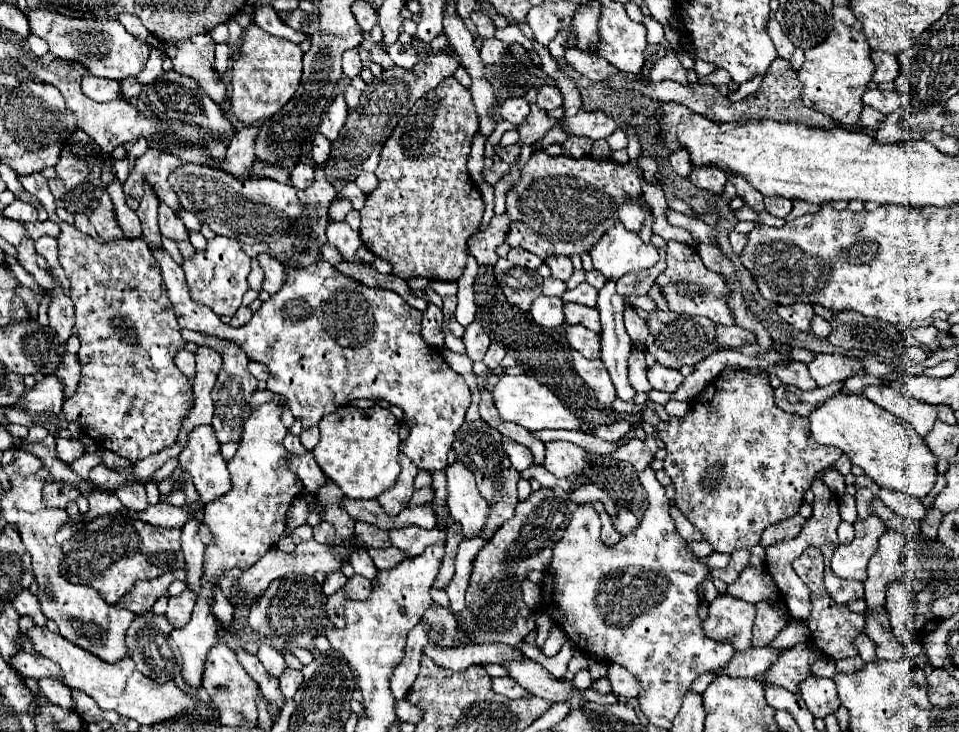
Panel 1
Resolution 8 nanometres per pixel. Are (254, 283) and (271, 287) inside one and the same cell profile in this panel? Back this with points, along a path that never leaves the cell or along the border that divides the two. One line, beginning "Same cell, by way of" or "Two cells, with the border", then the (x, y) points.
Two cells, with the border (255, 260), (261, 266), (261, 269), (264, 273), (262, 289)

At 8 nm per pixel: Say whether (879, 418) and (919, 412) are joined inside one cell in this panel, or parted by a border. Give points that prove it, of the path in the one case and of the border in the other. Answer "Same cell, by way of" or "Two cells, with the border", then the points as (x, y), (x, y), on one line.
Two cells, with the border (864, 396), (885, 409), (885, 411), (896, 415), (896, 418), (909, 422), (915, 428), (916, 434), (919, 434), (920, 438), (924, 438)

